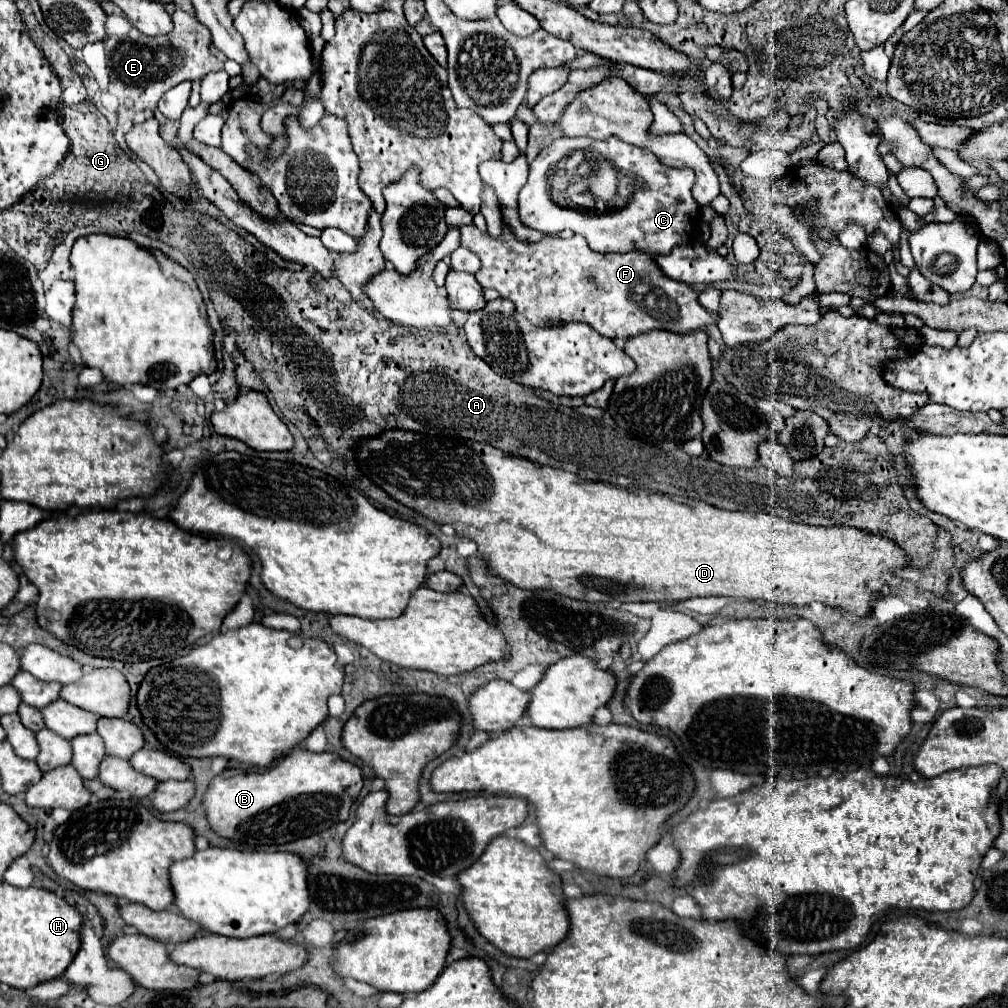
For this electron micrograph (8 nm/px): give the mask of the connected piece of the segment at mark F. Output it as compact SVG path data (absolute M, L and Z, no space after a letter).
M505 222L501 238L491 238L477 226L461 226L461 246L481 260L481 268L475 274L477 282L511 300L515 310L533 322L533 326L553 328L569 322L585 322L601 336L615 340L649 330L685 334L705 330L707 324L715 322L697 302L697 292L689 284L661 274L653 254L641 250L599 254L579 234L573 238L543 236L539 242L523 242Z

